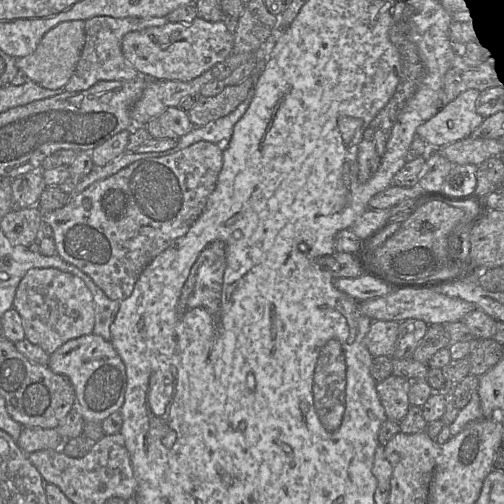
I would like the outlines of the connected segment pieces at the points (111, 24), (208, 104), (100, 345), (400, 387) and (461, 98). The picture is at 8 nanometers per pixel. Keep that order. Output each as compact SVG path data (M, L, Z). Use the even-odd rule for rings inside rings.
M97 16L85 21L85 45L76 68L69 81L62 87L66 92L87 90L99 81L131 81L137 79L139 72L127 61L122 51L123 37L130 33L149 27L168 23L166 17L159 18L114 18Z
M253 74L234 86L225 86L213 97L200 97L197 103L187 112L194 127L201 127L232 113L254 88Z
M91 333L67 341L49 355L48 367L70 380L76 395L74 408L85 421L101 423L123 406L127 387L126 367L112 343L102 336Z
M392 374L376 383L376 390L387 419L399 423L407 414L409 403L409 382Z
M477 90L459 94L417 128L417 137L427 142L430 149L439 149L469 137L483 121L475 111L478 95Z

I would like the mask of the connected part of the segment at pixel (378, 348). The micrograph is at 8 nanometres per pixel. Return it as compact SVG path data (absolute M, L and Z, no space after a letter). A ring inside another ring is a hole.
M397 321L371 322L364 344L373 357L392 355L398 336L398 325Z

